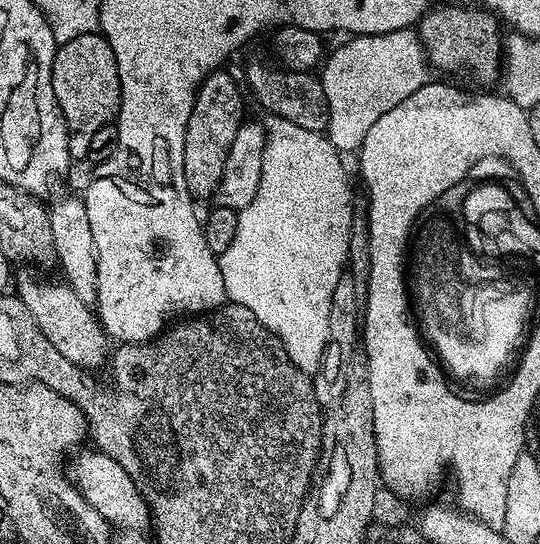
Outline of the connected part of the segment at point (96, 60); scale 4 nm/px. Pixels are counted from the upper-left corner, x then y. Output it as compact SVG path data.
M102 33L77 36L77 40L64 42L56 49L53 60L53 92L57 96L57 104L67 121L69 152L72 159L86 159L93 135L101 128L112 125L119 113L119 65L113 56L113 48L109 48Z

